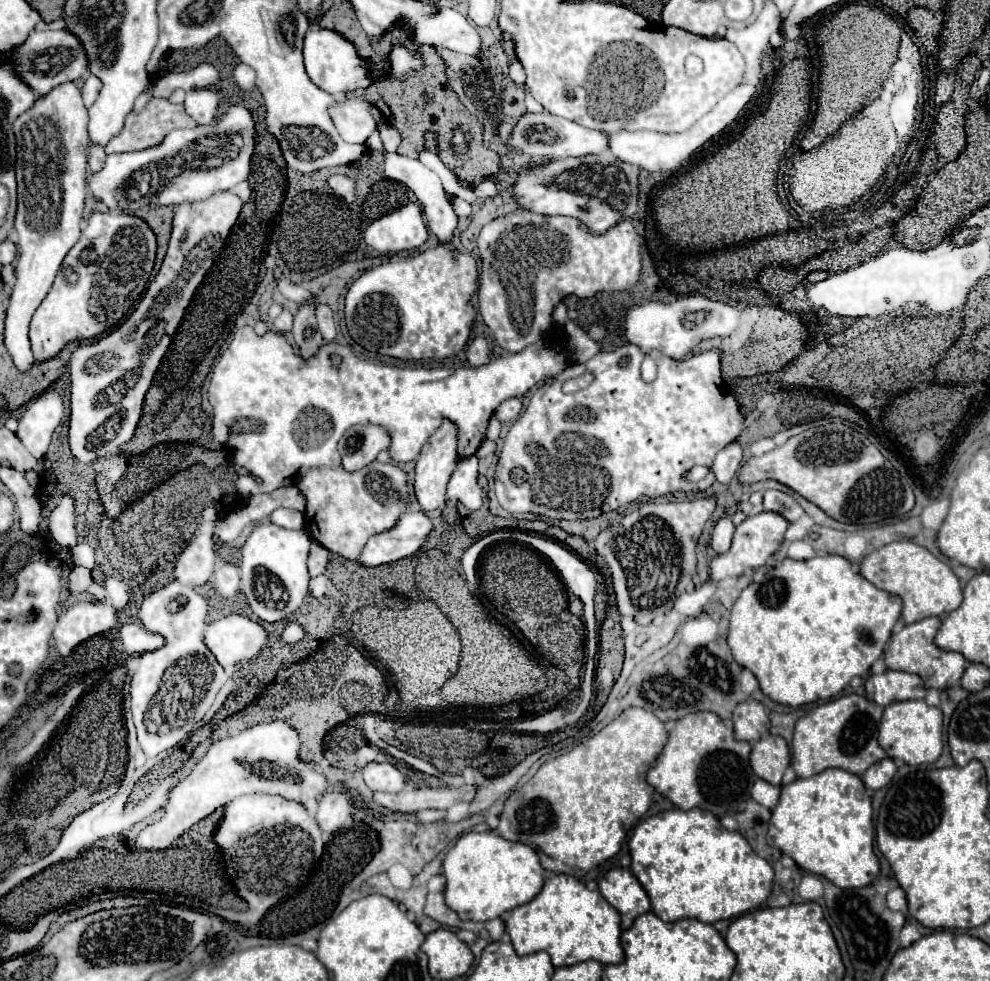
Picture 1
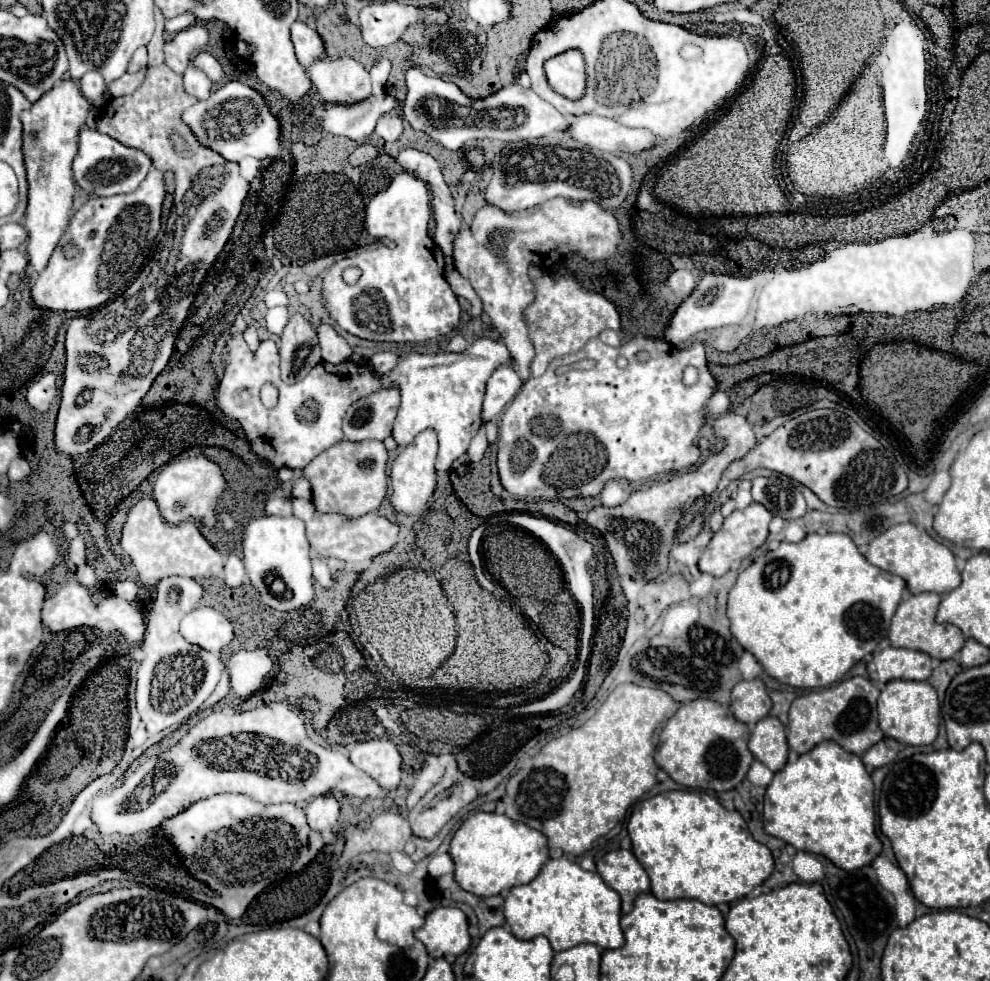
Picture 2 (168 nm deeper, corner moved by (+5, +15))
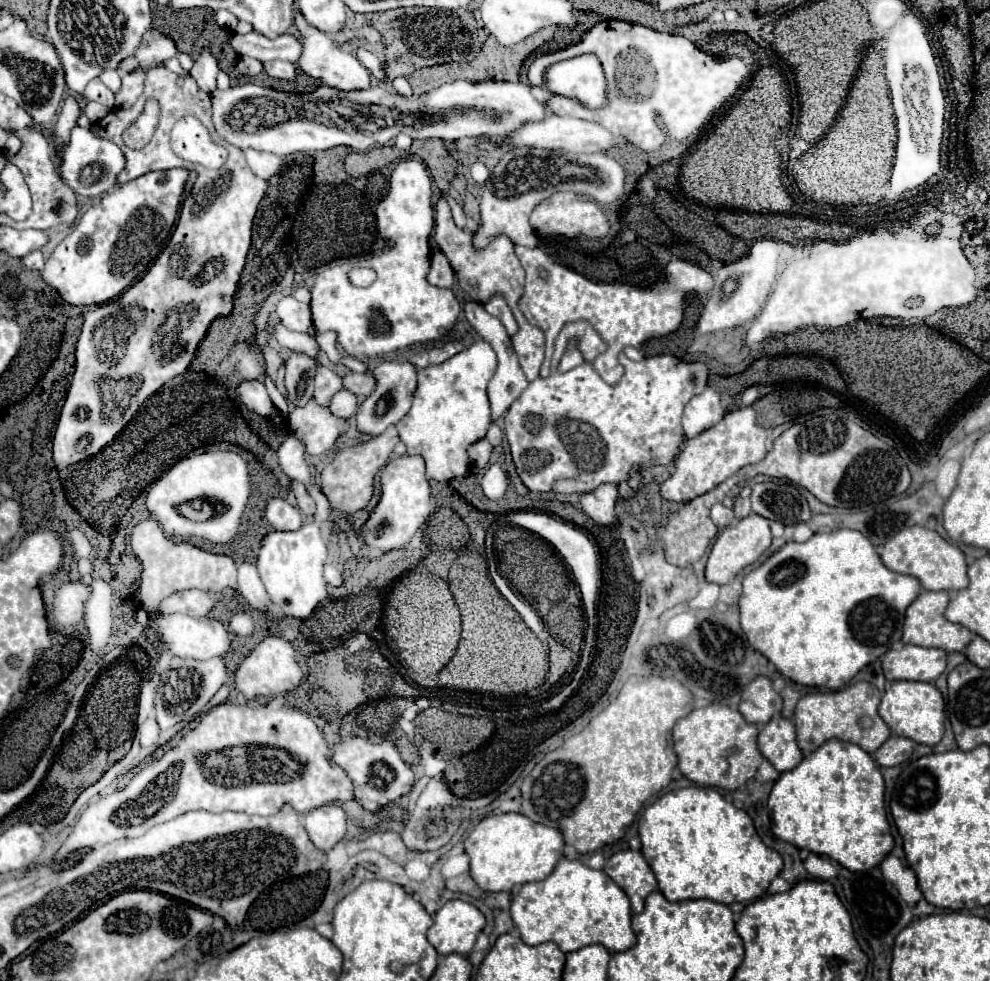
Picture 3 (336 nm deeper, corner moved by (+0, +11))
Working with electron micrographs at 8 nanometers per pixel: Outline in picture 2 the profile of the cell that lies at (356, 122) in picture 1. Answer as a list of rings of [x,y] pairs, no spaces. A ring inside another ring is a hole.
[[[319,58],[305,68],[309,80],[323,100],[339,104],[355,104],[371,96],[369,72],[353,58]]]

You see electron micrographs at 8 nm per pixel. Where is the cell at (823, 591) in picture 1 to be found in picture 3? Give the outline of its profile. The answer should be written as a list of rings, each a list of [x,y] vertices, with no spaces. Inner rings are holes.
[[[834,530],[830,534],[814,534],[802,544],[786,542],[744,578],[744,590],[738,602],[740,626],[748,644],[764,654],[782,676],[802,686],[838,690],[866,664],[888,652],[894,642],[900,642],[904,612],[918,594],[920,582],[914,576],[890,572],[864,534],[856,530]]]

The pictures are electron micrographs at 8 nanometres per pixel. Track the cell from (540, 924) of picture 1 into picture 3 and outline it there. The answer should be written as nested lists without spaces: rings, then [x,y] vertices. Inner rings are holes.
[[[560,858],[554,872],[540,882],[530,882],[512,898],[512,920],[528,946],[554,942],[562,952],[602,944],[610,952],[624,952],[636,936],[630,928],[630,900],[624,890],[602,870],[592,870],[580,860]]]

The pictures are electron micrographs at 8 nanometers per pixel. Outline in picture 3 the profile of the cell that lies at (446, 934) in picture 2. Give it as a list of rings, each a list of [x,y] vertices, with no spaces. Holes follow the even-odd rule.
[[[450,900],[436,912],[434,924],[428,930],[428,942],[438,954],[468,956],[484,924],[486,920],[476,906],[462,900]]]

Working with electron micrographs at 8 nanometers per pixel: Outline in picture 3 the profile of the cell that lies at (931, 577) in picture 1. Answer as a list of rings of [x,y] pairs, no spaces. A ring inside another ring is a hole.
[[[912,526],[912,528],[900,530],[892,540],[884,544],[880,558],[888,570],[916,576],[916,580],[920,580],[924,590],[932,590],[932,592],[962,590],[968,586],[968,576],[966,576],[968,566],[962,550],[946,542],[938,532],[928,530],[924,526]]]

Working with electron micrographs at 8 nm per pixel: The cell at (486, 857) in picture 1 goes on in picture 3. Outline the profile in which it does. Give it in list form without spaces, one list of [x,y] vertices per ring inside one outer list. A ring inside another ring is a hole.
[[[512,812],[512,814],[494,814],[482,818],[464,840],[464,850],[470,856],[470,876],[478,884],[478,888],[482,888],[484,892],[510,892],[518,884],[544,880],[560,860],[564,850],[564,840],[556,828],[536,824],[526,816]]]

